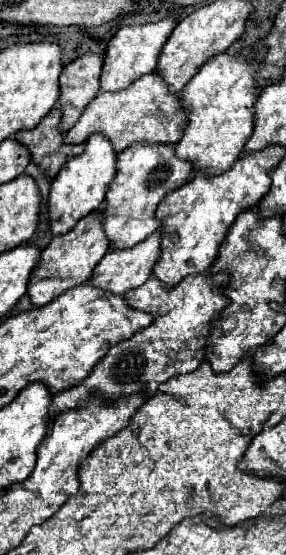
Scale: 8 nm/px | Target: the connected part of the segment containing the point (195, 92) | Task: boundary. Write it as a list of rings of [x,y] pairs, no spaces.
[[[218,53],[212,57],[180,91],[182,109],[188,113],[188,123],[184,127],[182,139],[174,145],[176,157],[190,161],[192,169],[204,173],[206,177],[220,175],[228,171],[240,157],[244,143],[254,129],[254,103],[258,91],[254,89],[256,61],[244,59],[240,55]]]

